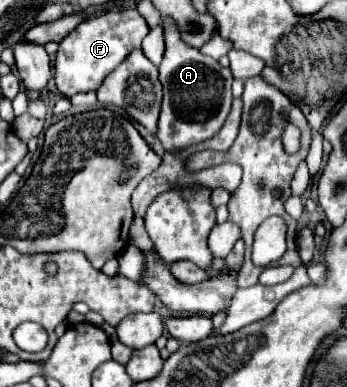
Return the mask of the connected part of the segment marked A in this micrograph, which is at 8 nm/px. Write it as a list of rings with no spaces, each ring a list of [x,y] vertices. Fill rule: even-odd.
[[[172,19],[164,21],[164,39],[166,53],[160,63],[164,101],[156,135],[166,151],[180,153],[194,143],[214,137],[222,129],[232,107],[232,73],[228,67],[220,67],[218,61],[202,55],[196,47],[188,45]]]

